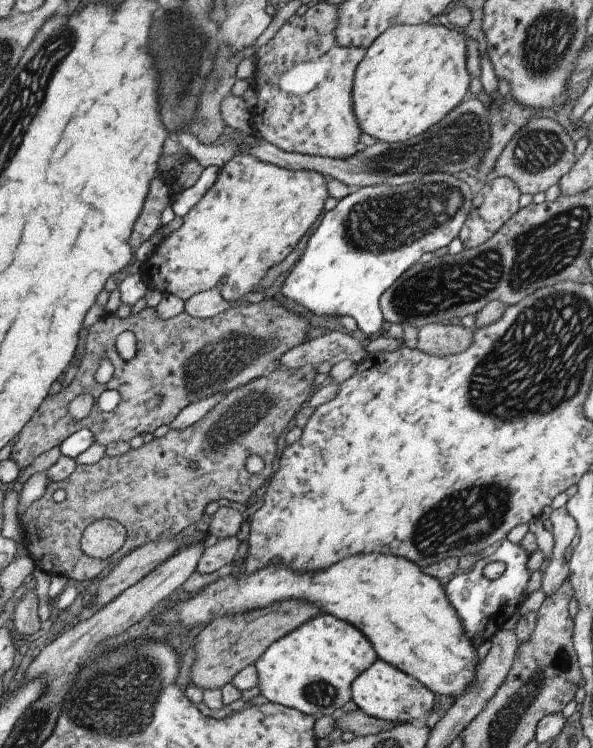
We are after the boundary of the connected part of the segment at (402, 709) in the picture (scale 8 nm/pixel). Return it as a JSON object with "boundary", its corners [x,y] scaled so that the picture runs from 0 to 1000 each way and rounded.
{"boundary":[[[639,880],[599,905],[590,917],[590,934],[619,957],[664,968],[683,964],[713,965],[734,939],[730,925],[705,909]]]}

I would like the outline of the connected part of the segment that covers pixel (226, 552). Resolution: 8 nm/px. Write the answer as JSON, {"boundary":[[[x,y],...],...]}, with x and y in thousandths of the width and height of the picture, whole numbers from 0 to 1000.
{"boundary":[[[379,718],[349,725],[331,754],[329,765],[352,767],[369,762],[373,757],[383,757],[396,750],[403,726],[396,718]]]}

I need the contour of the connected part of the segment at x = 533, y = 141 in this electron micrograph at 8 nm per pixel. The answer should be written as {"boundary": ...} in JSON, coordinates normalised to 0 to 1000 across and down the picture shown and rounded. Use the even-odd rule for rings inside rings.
{"boundary":[[[911,154],[892,159],[865,178],[835,215],[831,233],[857,238],[877,259],[892,259],[895,263],[938,247],[946,235],[963,227],[971,215],[966,199],[968,190],[953,178],[953,172],[929,154]]]}

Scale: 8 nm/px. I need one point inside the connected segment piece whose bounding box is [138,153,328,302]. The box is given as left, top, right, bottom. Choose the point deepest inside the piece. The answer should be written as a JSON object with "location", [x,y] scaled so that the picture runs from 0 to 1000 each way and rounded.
{"location":[422,293]}

